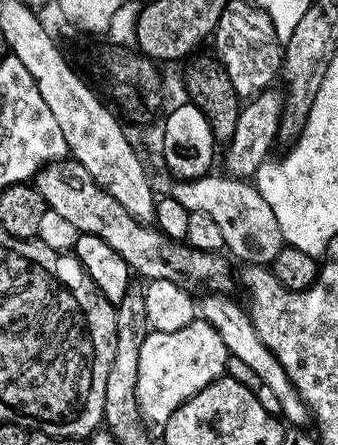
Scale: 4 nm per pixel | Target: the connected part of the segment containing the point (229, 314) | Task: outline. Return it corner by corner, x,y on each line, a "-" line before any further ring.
210,292
206,296
199,303
200,316
219,333
219,337
222,338
224,345
227,346
230,356
246,362
258,374
259,379
267,385
268,389
273,390
275,397
279,400
280,414
290,426
306,426
309,421
308,407
299,397
298,391
294,389
293,383
287,377
287,373
280,365
278,359
263,345
262,339
255,333
254,325
246,308
242,304
240,306
231,299
233,298
232,296
225,293

